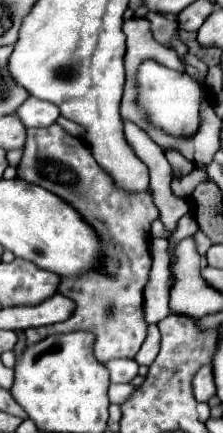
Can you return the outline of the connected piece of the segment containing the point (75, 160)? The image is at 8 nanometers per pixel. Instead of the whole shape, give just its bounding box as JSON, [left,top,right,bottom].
[17,124,159,364]

